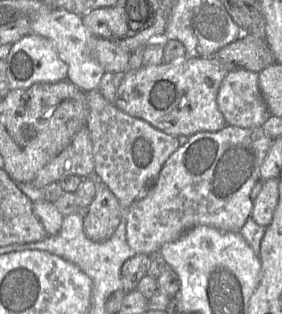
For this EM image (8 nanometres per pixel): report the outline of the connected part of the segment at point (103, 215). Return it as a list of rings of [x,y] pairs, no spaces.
[[[96,176],[96,193],[93,201],[82,211],[83,232],[85,236],[97,243],[102,243],[111,238],[116,231],[124,209],[117,197]]]

